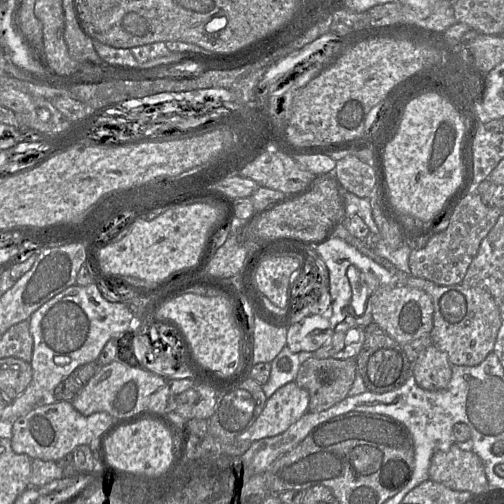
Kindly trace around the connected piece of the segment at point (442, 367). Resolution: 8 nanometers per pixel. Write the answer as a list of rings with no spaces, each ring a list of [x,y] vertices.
[[[431,344],[411,363],[412,376],[423,389],[435,391],[448,386],[452,365],[446,353]]]

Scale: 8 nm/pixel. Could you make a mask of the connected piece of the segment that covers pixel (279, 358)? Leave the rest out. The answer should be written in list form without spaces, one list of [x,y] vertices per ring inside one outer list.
[[[286,345],[270,362],[270,377],[262,385],[265,396],[269,398],[278,388],[288,382],[295,381],[302,363],[309,358],[315,358],[314,352],[292,352]]]

